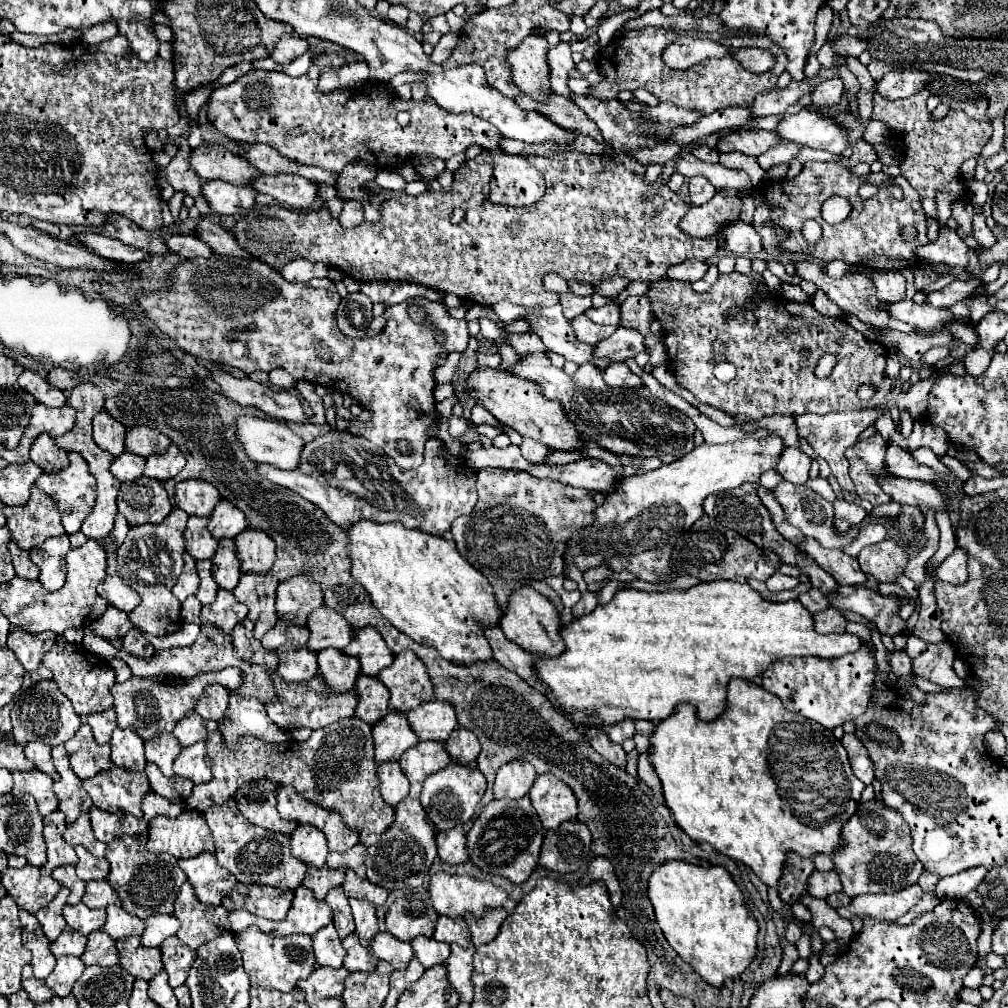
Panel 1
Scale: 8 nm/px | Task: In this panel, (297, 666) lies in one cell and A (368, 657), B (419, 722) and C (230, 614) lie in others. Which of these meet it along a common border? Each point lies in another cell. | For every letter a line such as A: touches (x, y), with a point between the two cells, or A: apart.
A: apart
B: apart
C: apart

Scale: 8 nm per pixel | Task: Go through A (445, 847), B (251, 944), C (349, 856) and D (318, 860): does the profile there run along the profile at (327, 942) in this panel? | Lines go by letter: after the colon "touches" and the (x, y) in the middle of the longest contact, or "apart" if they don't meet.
A: apart
B: touches (313, 951)
C: apart
D: apart

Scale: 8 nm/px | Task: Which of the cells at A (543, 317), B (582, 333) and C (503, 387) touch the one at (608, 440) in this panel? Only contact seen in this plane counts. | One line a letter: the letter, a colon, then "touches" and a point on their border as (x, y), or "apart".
A: touches (592, 364)
B: apart
C: touches (548, 398)

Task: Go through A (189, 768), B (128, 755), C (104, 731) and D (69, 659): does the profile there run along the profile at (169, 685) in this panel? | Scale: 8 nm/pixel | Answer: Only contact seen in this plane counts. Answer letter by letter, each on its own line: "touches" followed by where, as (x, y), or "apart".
A: apart
B: touches (133, 731)
C: touches (115, 715)
D: touches (111, 694)

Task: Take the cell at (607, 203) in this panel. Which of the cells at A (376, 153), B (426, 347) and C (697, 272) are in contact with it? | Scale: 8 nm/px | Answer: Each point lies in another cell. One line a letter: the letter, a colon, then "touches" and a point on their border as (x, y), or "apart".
A: touches (514, 205)
B: touches (265, 263)
C: touches (685, 260)

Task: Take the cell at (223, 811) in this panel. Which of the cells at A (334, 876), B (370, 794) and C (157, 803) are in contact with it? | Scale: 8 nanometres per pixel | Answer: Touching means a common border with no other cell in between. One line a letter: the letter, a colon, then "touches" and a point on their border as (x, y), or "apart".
A: touches (305, 874)
B: touches (218, 804)
C: apart

